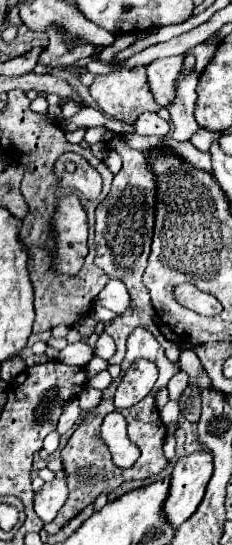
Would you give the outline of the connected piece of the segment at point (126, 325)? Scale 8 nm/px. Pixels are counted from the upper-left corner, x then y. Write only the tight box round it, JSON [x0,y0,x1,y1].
[94,132,156,364]

